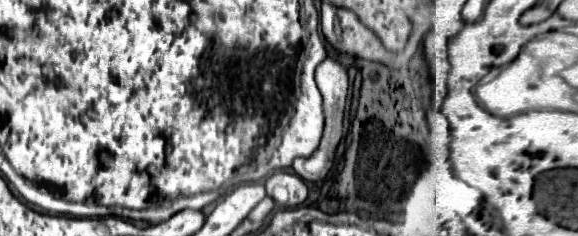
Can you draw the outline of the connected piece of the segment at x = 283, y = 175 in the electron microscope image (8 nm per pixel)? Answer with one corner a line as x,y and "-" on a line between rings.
278,170
264,182
268,196
274,200
278,208
296,208
308,196
308,188
304,180
296,174

